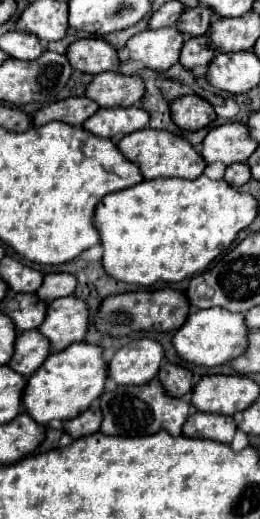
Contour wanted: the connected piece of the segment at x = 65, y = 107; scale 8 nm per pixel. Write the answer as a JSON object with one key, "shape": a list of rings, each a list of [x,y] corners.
{"shape":[[[70,97],[62,101],[54,101],[42,107],[38,113],[32,115],[32,125],[40,127],[50,121],[62,121],[68,125],[82,125],[92,113],[98,111],[98,105],[86,97]]]}

